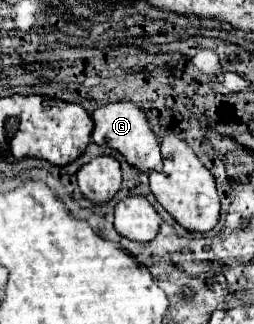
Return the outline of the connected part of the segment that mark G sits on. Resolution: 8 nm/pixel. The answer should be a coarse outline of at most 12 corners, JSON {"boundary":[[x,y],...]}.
{"boundary":[[130,99],[92,113],[92,139],[140,171],[160,169],[160,141]]}

